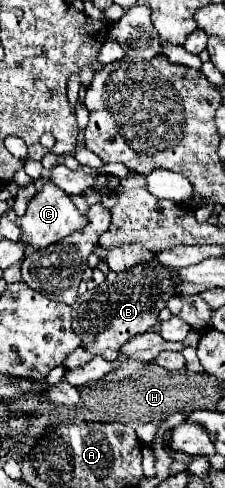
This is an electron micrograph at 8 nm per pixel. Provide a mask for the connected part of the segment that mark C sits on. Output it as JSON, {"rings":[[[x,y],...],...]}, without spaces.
{"rings":[[[46,180],[40,188],[40,192],[28,202],[28,210],[22,218],[18,218],[18,226],[22,228],[22,242],[32,244],[36,248],[44,248],[48,244],[60,242],[64,236],[72,234],[74,230],[82,230],[86,226],[88,218],[80,214],[76,204],[72,202],[70,194],[66,194],[62,188],[58,188],[52,180]]]}

